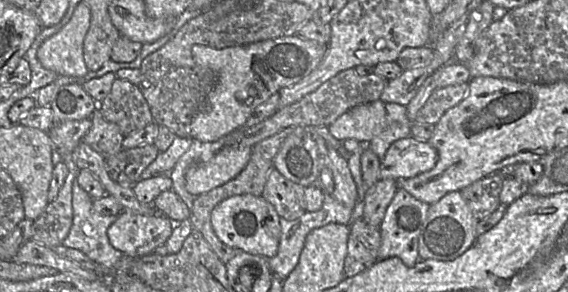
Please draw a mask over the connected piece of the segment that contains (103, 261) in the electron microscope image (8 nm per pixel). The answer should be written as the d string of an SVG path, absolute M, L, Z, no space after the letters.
M77 182L72 188L73 222L62 246L83 252L105 273L124 256L109 242L107 231L117 216L102 216L94 211L93 199Z

